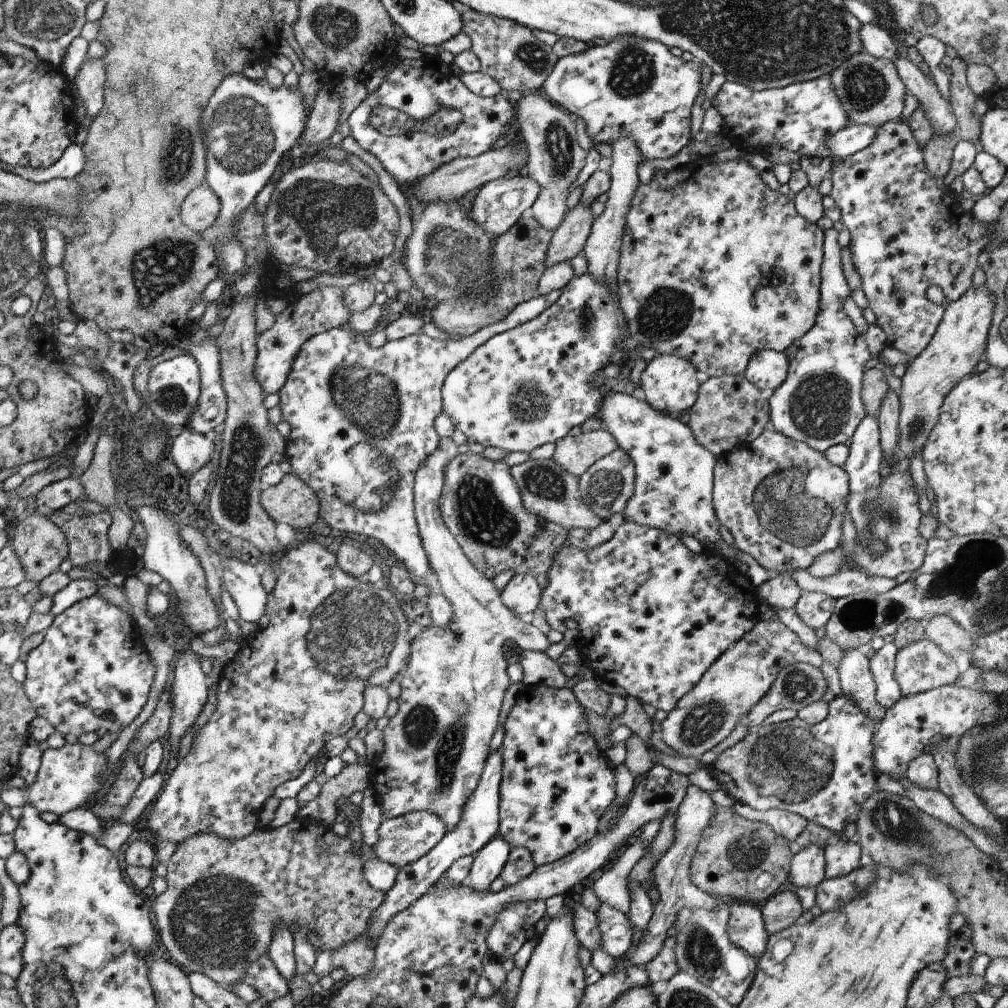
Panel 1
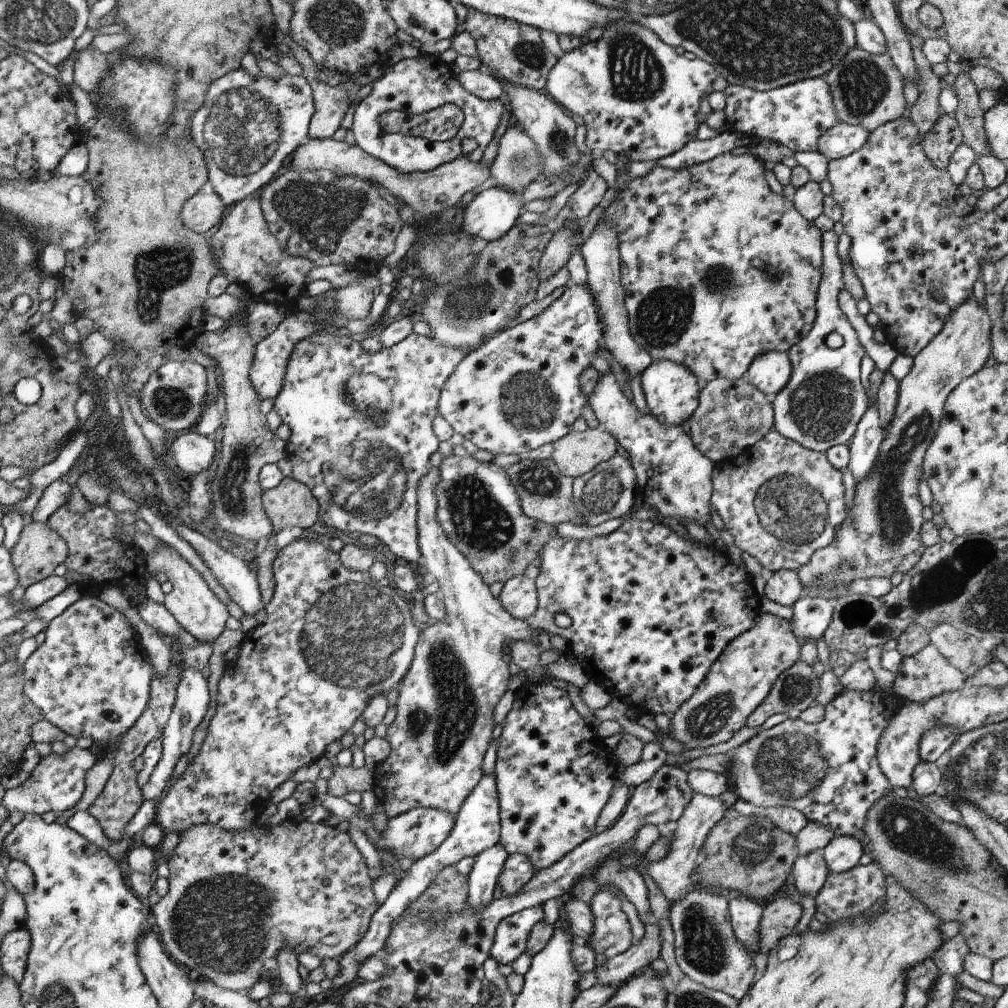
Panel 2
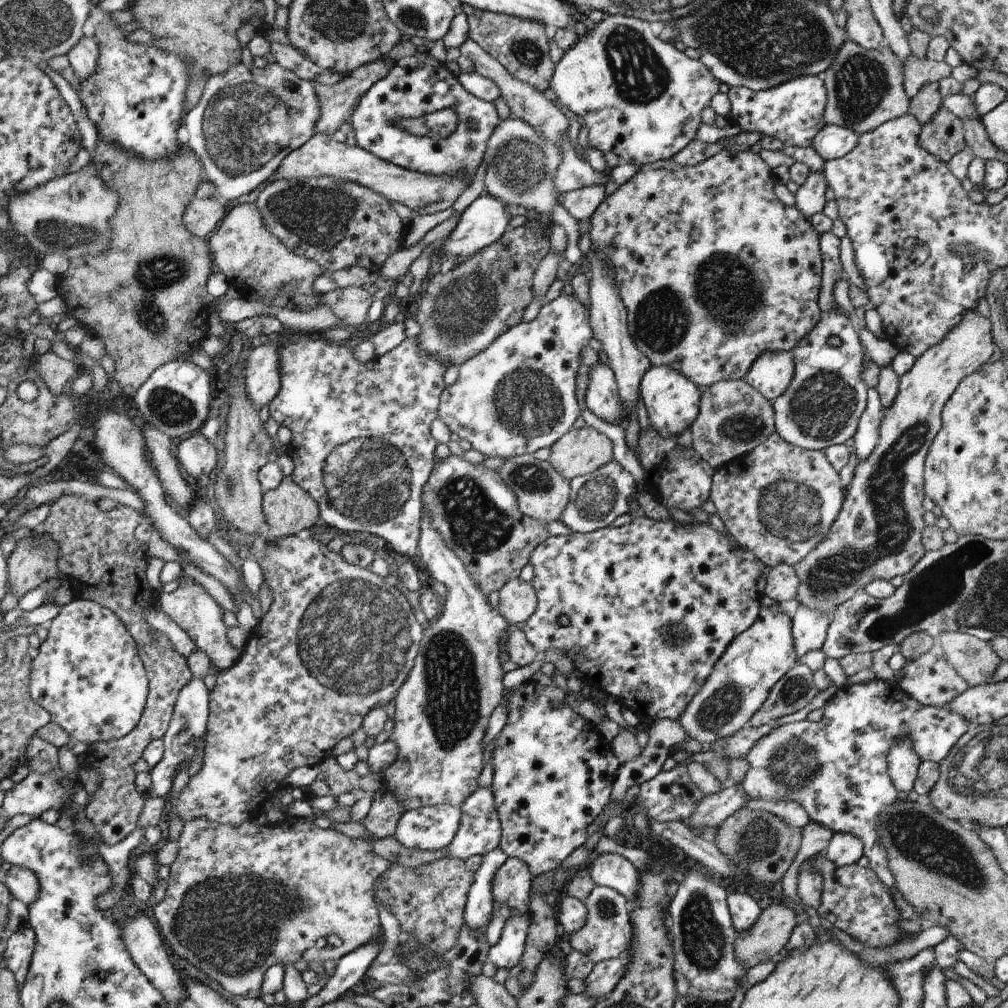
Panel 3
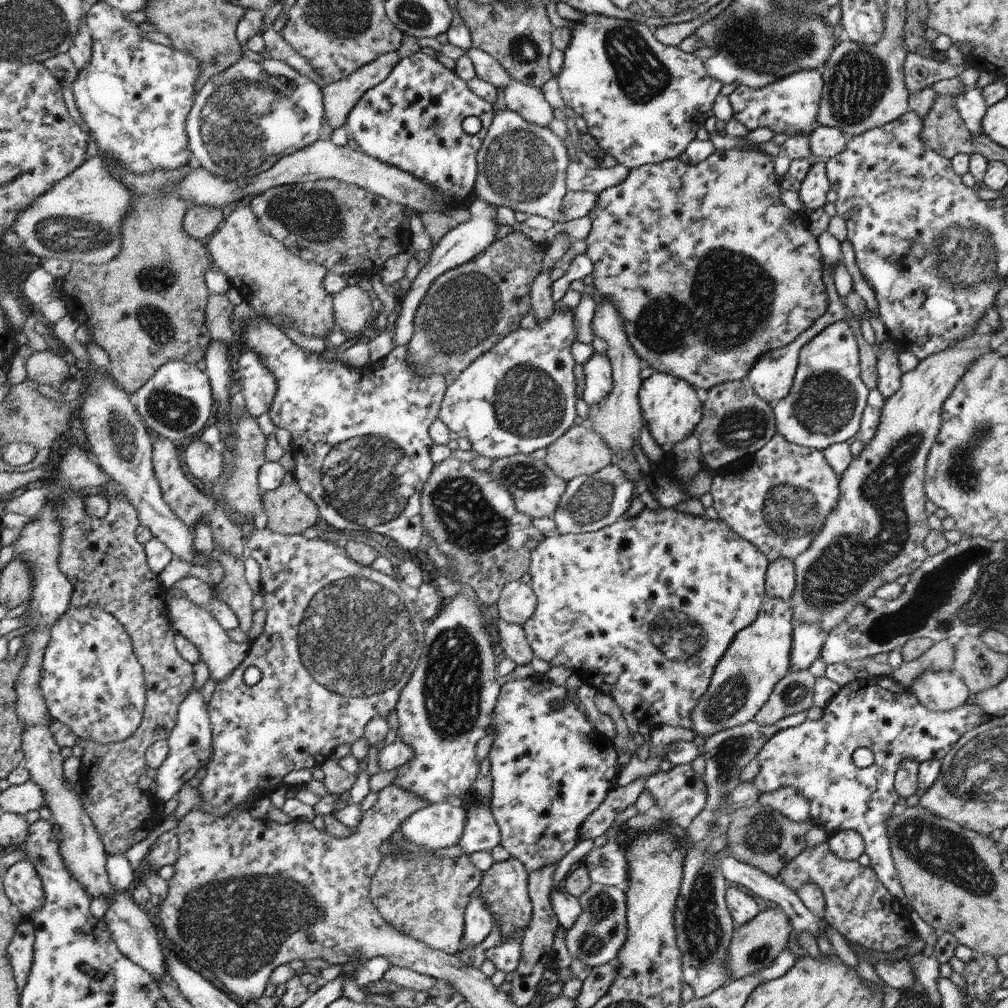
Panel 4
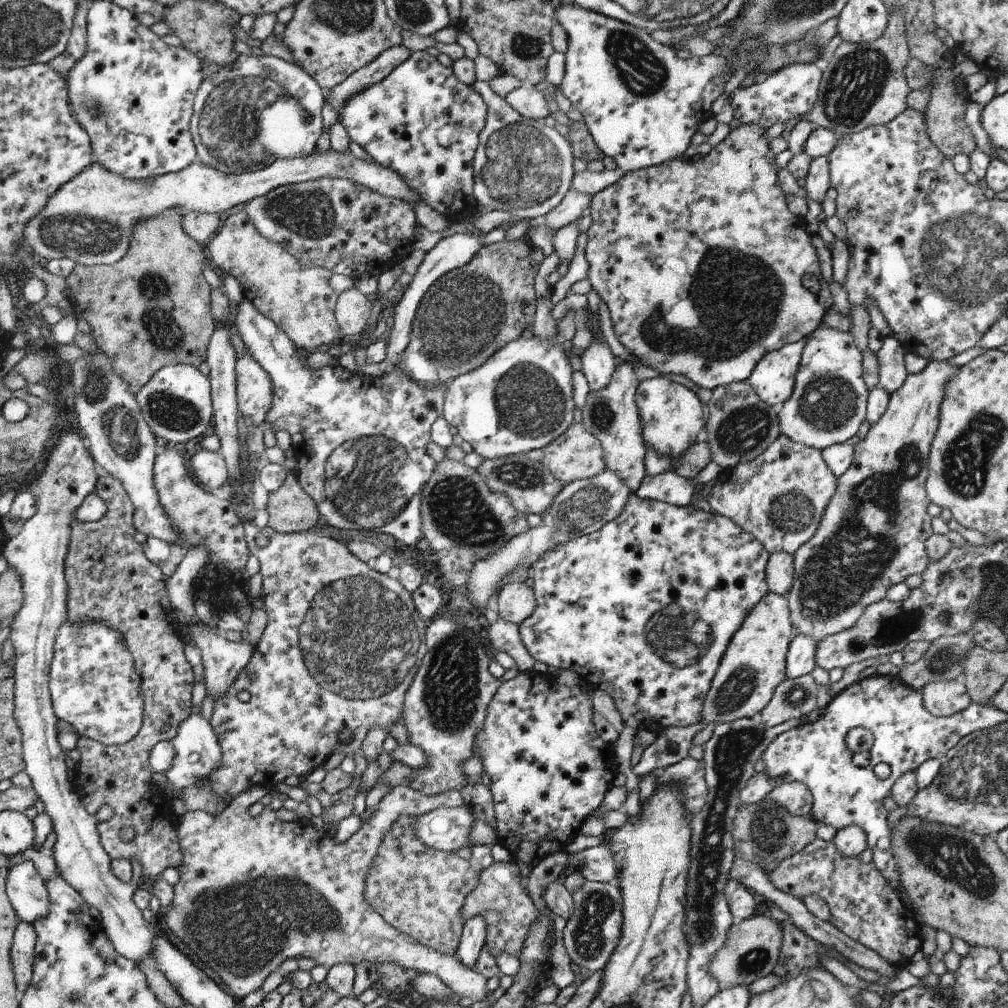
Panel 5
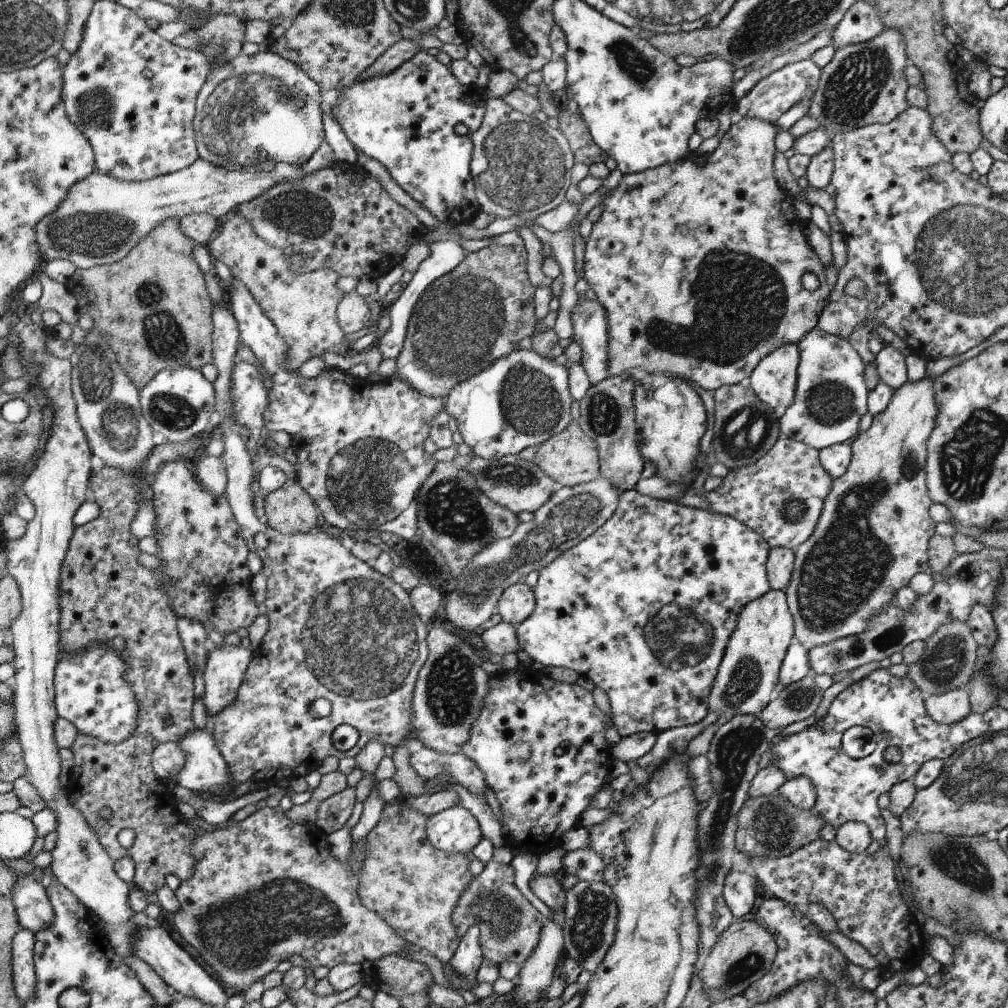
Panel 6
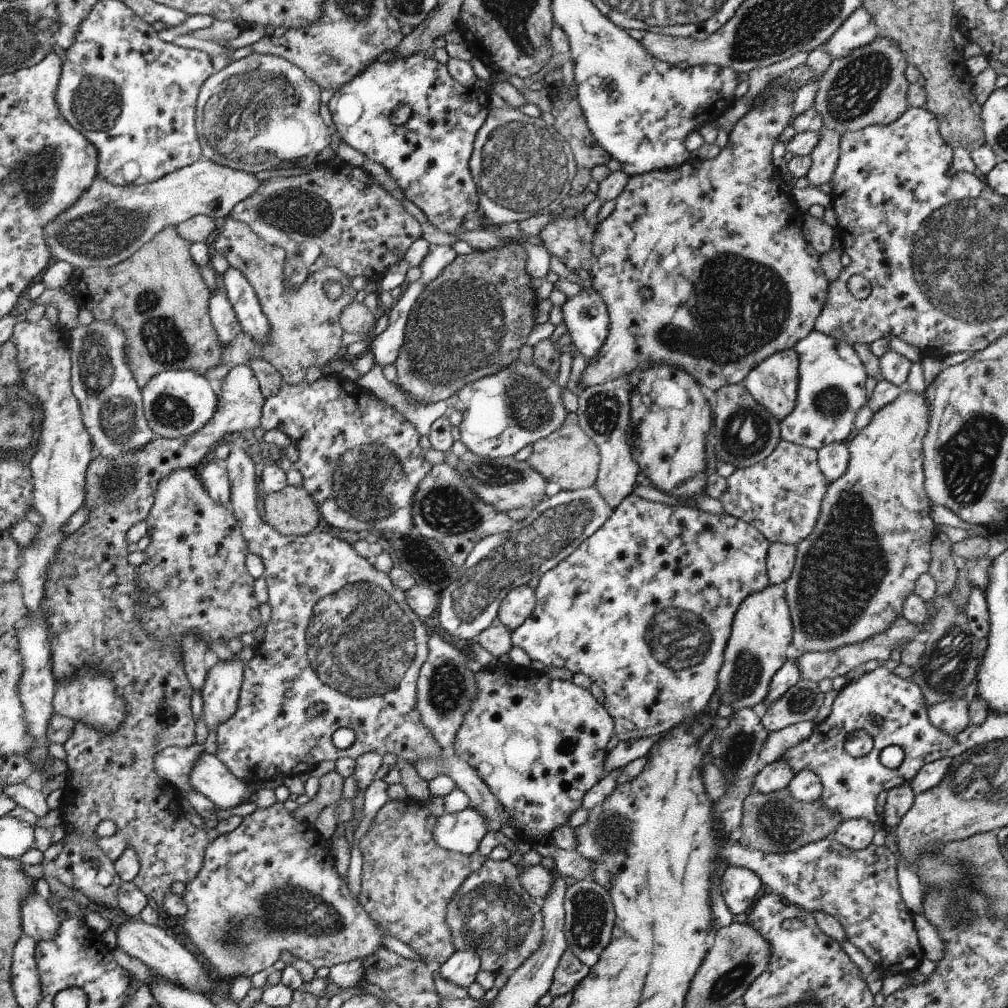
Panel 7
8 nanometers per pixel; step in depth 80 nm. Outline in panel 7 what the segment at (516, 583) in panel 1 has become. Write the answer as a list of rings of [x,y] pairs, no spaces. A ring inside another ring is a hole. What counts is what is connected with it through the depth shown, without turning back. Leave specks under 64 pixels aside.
[[[528,584],[514,587],[508,592],[506,599],[501,601],[499,607],[497,617],[501,625],[514,631],[532,615],[535,608],[535,590]]]

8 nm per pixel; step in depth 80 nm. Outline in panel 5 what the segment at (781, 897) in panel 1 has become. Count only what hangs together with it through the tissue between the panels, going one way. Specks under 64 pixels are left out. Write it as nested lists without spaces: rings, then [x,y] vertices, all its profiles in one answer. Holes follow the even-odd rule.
[[[766,914],[754,915],[751,918],[735,921],[728,930],[727,944],[716,952],[715,962],[710,960],[710,974],[714,974],[719,990],[734,986],[749,986],[752,982],[769,976],[779,962],[782,948],[782,928],[776,920]]]

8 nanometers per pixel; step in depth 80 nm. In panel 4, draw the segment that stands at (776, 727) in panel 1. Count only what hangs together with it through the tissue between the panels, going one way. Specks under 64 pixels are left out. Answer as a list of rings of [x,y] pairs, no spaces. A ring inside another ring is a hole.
[[[891,676],[855,679],[822,704],[824,714],[820,720],[806,720],[793,728],[780,730],[762,746],[756,756],[760,772],[754,776],[752,782],[760,794],[776,792],[786,787],[796,788],[808,800],[810,819],[830,834],[845,830],[858,832],[865,843],[865,854],[870,858],[870,867],[877,878],[898,901],[905,904],[906,896],[896,876],[886,834],[886,820],[893,814],[892,811],[899,800],[894,788],[896,770],[902,760],[916,760],[920,763],[929,760],[942,761],[966,732],[992,719],[972,704],[965,704],[955,710],[929,710],[916,699],[908,687],[900,685]],[[860,747],[865,747],[874,754],[874,762],[866,769],[858,768],[853,761],[853,753]]]

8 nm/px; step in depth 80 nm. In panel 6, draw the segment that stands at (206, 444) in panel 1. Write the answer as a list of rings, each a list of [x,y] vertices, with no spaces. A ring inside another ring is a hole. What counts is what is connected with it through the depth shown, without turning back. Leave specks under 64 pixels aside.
[[[203,454],[196,461],[196,476],[213,496],[225,495],[228,487],[228,474],[220,457]]]

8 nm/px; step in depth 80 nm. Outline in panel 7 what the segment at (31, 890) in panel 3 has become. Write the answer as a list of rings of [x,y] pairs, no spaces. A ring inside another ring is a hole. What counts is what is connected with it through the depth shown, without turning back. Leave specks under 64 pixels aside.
[[[33,891],[21,909],[21,928],[23,934],[32,936],[34,940],[52,940],[58,934],[60,917],[48,900],[44,900],[38,892]]]

